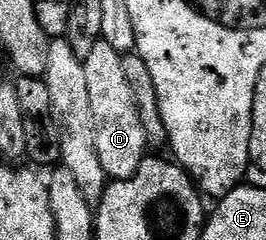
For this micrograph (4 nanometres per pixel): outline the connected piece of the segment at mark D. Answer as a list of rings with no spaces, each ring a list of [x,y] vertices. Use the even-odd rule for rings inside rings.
[[[98,39],[84,61],[84,78],[88,78],[88,106],[92,108],[96,154],[100,154],[100,166],[104,166],[107,177],[115,180],[126,180],[134,174],[142,165],[147,155],[146,148],[148,149],[144,126],[140,122],[140,113],[136,111],[136,98],[132,98],[128,78],[124,75],[122,57],[123,53],[116,51],[107,40]]]

